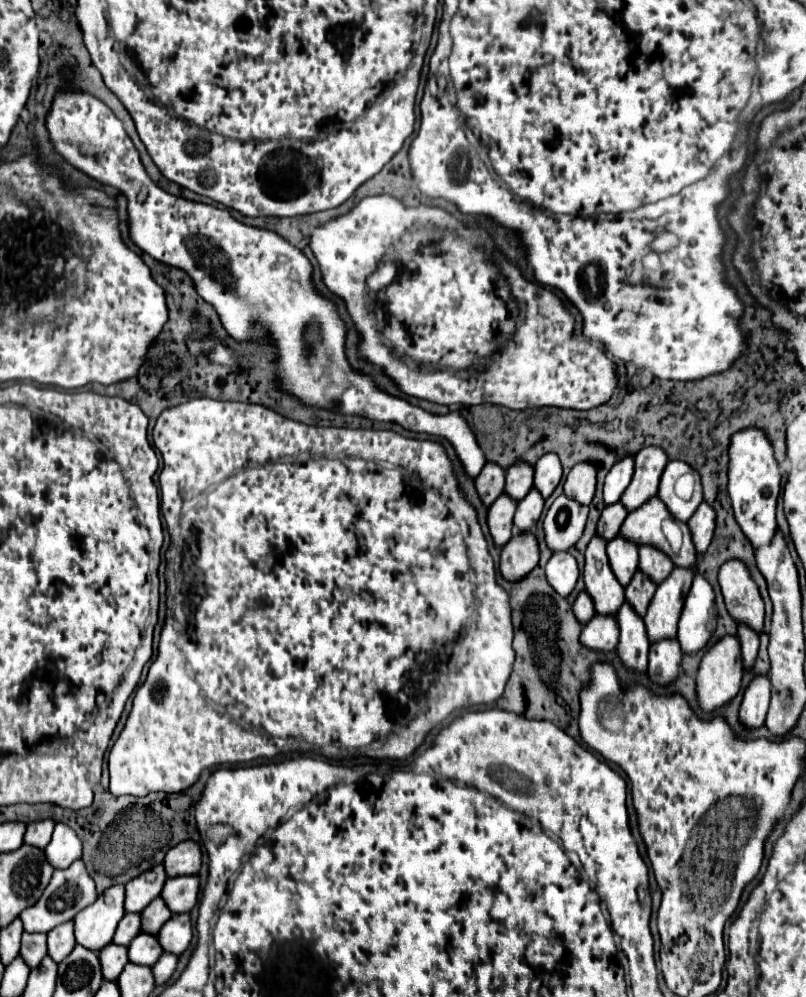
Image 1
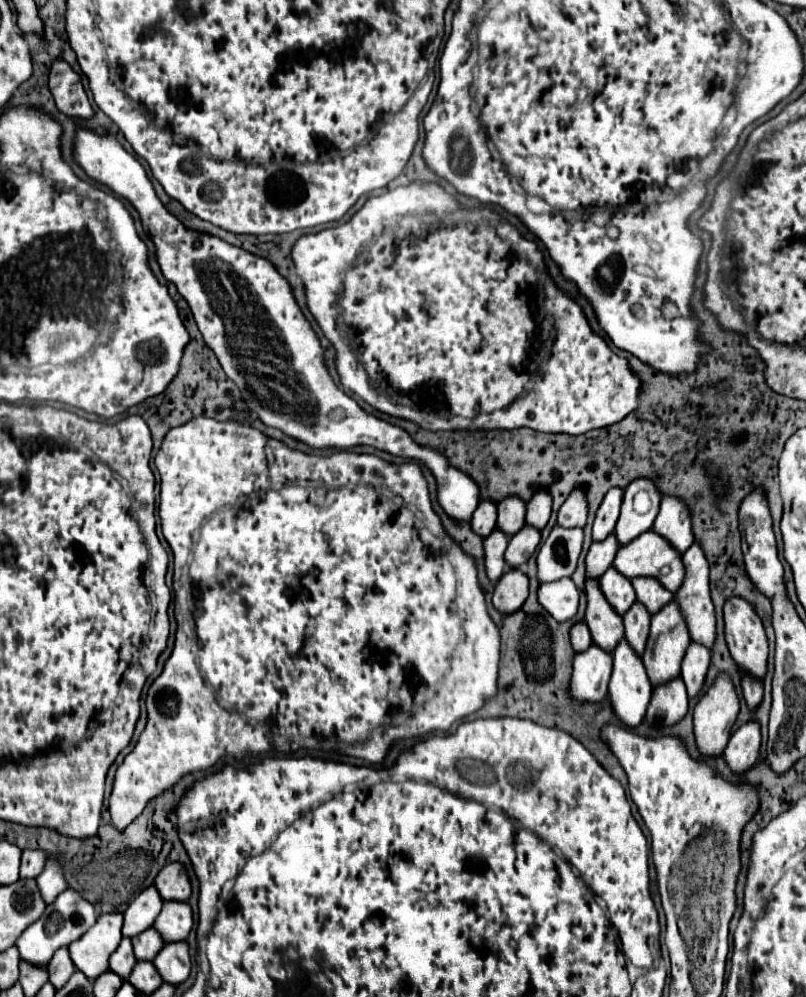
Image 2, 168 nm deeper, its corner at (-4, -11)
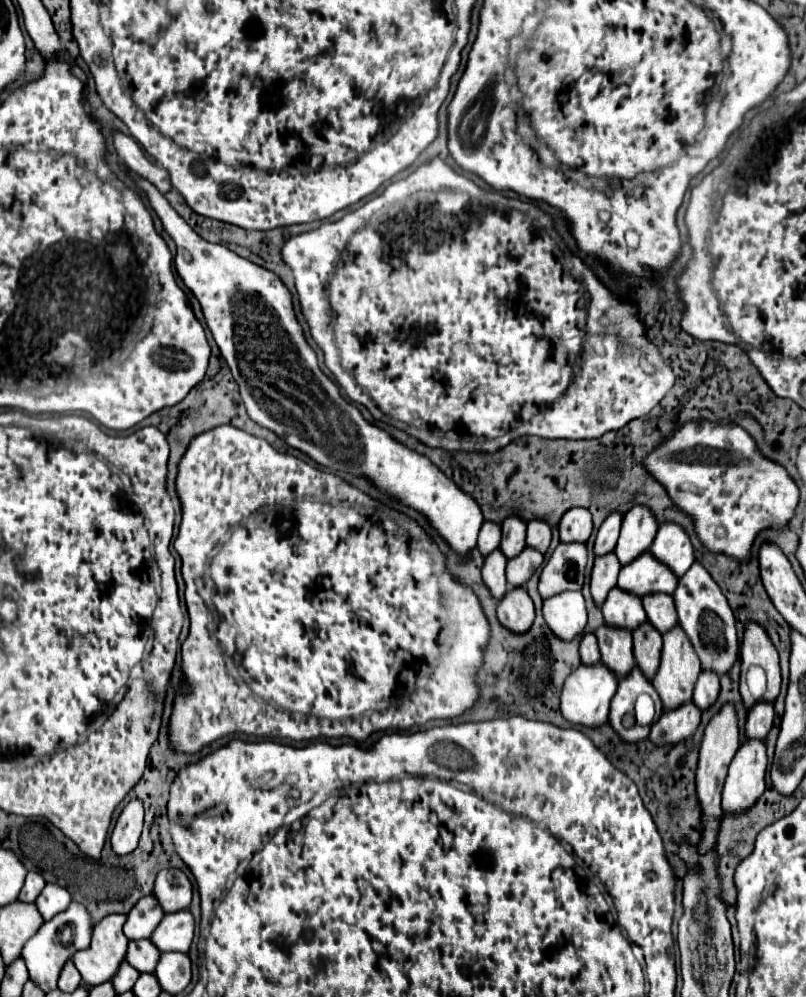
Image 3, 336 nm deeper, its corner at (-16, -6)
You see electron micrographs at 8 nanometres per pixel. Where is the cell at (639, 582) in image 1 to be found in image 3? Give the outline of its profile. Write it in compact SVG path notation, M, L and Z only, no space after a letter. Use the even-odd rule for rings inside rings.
M644 622L638 626L638 630L632 630L634 634L634 658L636 666L644 672L646 678L652 678L660 664L660 650L662 650L662 634L656 632L656 628L650 622Z

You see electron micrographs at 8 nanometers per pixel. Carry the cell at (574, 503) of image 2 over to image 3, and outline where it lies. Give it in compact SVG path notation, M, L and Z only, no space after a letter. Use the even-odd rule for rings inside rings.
M588 508L568 510L560 520L560 540L562 542L586 542L592 532L592 514Z

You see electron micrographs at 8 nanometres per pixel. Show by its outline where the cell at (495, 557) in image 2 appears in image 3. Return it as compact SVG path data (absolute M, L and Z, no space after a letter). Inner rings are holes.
M496 548L492 554L488 554L484 568L482 568L482 578L484 578L486 586L490 588L492 596L498 600L508 590L508 582L506 582L506 574L504 574L506 564L508 564L508 558L504 558L504 554L500 554L500 548Z

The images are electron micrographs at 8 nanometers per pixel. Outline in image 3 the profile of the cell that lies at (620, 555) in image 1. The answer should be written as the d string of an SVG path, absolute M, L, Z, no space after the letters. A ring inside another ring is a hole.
M618 586L608 592L602 614L606 624L628 630L634 630L638 624L646 622L642 598L636 598L636 594L624 594L624 590L620 590Z

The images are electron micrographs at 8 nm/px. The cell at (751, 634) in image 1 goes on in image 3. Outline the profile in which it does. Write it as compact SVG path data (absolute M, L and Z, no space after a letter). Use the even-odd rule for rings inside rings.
M756 702L748 714L746 722L746 738L766 738L774 720L774 704L772 702Z

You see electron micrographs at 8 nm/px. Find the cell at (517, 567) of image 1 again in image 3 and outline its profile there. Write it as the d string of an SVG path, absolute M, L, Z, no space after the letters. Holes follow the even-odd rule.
M516 586L498 604L498 620L512 632L526 632L534 622L534 604L528 590Z

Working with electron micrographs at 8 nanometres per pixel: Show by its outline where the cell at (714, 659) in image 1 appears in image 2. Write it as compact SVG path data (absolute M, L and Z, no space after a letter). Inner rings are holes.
M718 675L710 691L694 709L696 747L706 757L720 757L728 745L730 729L736 723L740 701L726 675Z

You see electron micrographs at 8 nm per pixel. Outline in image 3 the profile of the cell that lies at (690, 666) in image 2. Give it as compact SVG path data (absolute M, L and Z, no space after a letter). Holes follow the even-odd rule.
M708 670L700 672L700 678L694 686L694 704L700 710L706 710L708 706L714 704L714 700L718 698L720 692L720 682L718 682L718 674L708 674Z

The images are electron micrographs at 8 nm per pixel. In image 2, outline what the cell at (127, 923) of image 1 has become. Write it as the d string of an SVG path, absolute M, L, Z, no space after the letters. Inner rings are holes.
M122 939L118 949L110 957L110 971L126 981L134 965L136 965L136 957L132 955L132 943L130 939Z

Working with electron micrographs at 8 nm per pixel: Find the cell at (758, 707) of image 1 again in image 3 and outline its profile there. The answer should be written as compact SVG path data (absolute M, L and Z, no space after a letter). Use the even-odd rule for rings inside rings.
M744 740L740 750L736 752L724 792L722 792L722 810L730 814L738 814L748 810L764 792L764 774L766 774L768 758L764 740Z

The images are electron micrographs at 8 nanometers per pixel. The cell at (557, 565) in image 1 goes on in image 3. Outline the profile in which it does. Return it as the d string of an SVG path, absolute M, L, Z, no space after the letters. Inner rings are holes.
M570 590L546 598L544 620L548 622L550 630L562 640L572 640L574 636L582 634L586 626L586 604L582 592Z

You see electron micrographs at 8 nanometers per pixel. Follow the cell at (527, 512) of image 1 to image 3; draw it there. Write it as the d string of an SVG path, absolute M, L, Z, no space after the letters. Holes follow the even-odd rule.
M526 546L520 556L512 558L508 562L508 568L506 568L508 584L524 586L528 582L528 578L534 574L534 570L542 564L542 560L544 560L544 554L540 550L532 550Z

